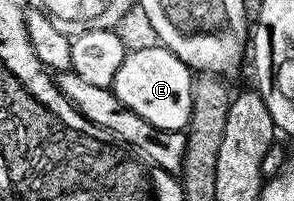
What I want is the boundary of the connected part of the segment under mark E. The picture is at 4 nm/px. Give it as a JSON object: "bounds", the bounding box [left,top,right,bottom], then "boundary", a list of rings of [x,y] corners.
{"bounds":[113,43,192,133],"boundary":[[[152,43],[144,49],[135,49],[132,53],[130,50],[124,56],[121,67],[117,67],[113,92],[122,108],[133,111],[133,115],[139,115],[141,119],[145,119],[145,123],[178,133],[186,130],[191,118],[192,84],[192,70],[181,63],[177,55],[158,43]]]}

